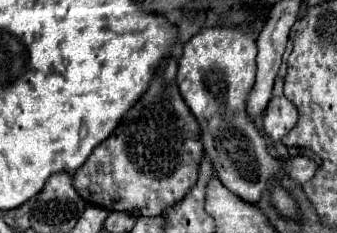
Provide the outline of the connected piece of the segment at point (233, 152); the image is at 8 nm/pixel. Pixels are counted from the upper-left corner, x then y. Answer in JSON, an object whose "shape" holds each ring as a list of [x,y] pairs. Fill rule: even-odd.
{"shape":[[[206,27],[198,31],[186,45],[178,63],[176,81],[184,101],[200,123],[202,145],[212,157],[218,179],[242,201],[256,205],[268,183],[286,169],[298,183],[312,179],[316,163],[306,156],[297,156],[288,163],[278,163],[266,149],[262,135],[246,115],[246,97],[256,77],[256,31],[254,27]]]}

